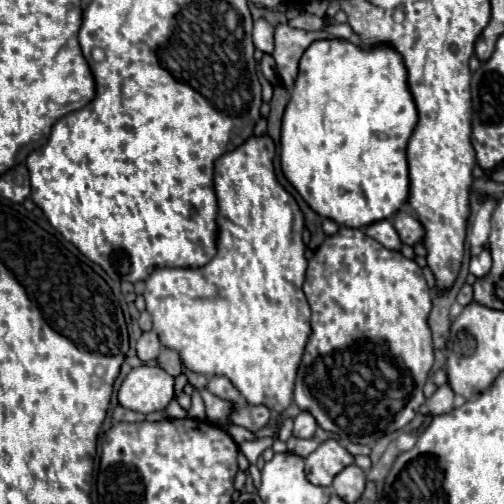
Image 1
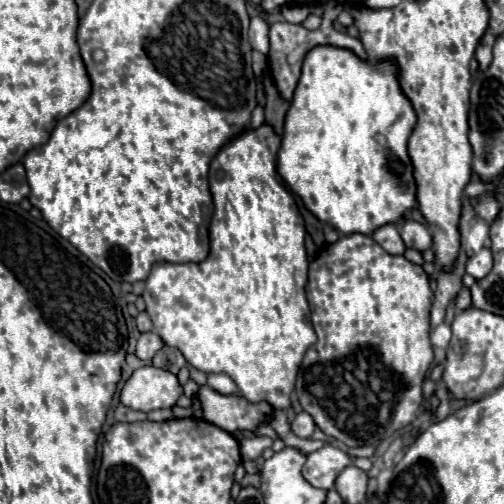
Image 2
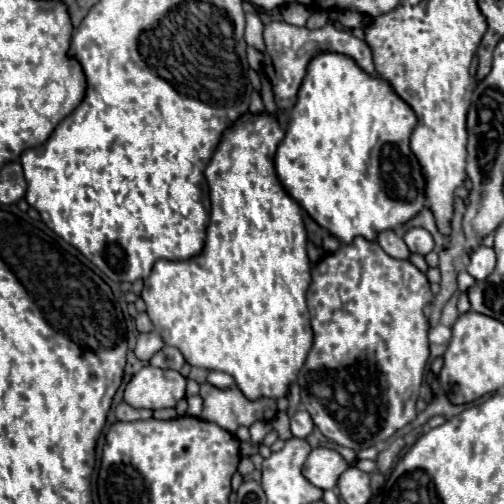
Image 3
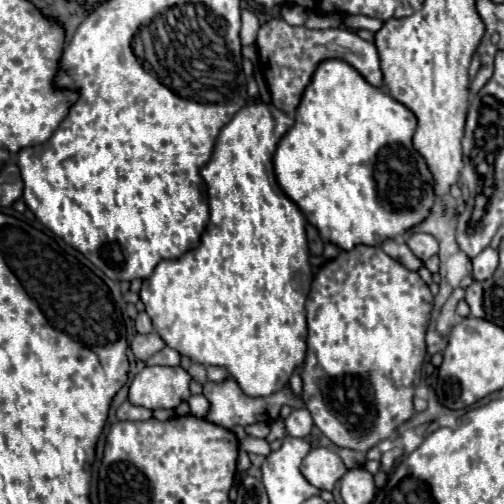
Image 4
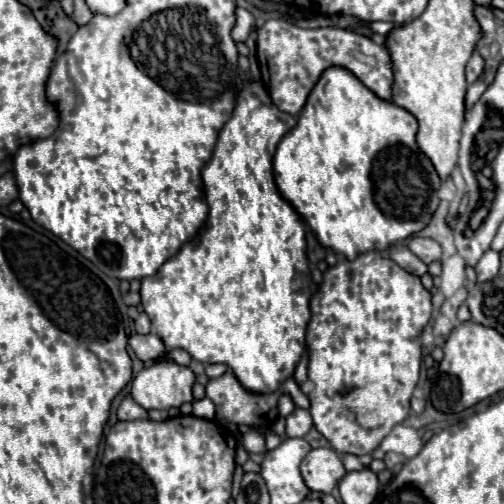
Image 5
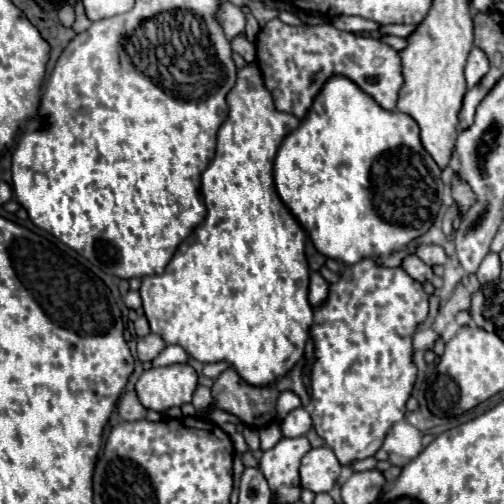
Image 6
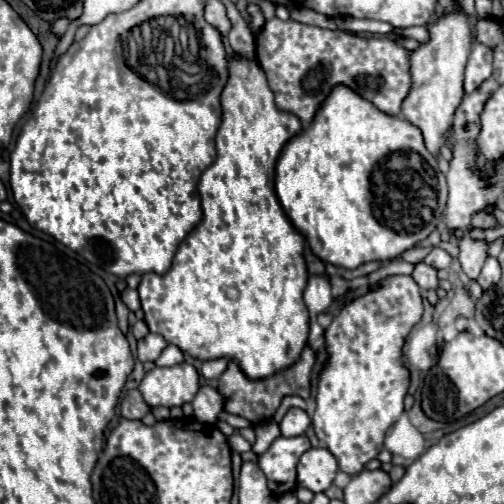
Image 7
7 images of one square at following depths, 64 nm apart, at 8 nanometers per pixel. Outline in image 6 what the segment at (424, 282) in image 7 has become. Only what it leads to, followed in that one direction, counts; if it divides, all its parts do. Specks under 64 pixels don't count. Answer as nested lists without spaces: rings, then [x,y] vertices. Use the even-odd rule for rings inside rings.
[[[408,256],[408,258],[402,262],[402,268],[404,268],[414,280],[418,280],[420,284],[432,282],[432,278],[434,278],[432,268],[430,268],[428,264],[424,264],[418,256]]]

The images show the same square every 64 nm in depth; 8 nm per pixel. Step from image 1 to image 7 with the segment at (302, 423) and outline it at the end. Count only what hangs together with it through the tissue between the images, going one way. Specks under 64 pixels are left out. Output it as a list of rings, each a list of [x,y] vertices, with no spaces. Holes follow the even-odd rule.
[[[288,408],[286,416],[280,422],[280,432],[284,436],[300,436],[310,426],[310,416],[300,408]]]

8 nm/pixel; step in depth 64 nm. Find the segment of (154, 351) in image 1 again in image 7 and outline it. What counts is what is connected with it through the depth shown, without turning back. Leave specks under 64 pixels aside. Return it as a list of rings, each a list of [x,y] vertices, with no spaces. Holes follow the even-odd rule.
[[[146,334],[142,340],[138,340],[138,360],[140,362],[156,360],[166,346],[168,342],[160,334]]]

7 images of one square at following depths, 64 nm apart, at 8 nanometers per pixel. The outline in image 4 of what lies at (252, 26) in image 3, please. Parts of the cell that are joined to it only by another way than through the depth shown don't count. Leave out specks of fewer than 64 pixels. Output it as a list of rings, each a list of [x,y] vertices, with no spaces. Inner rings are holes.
[[[242,10],[240,42],[242,42],[244,46],[248,46],[248,44],[254,44],[258,28],[260,28],[260,24],[258,24],[258,18],[256,18],[256,14],[254,14],[254,12],[250,12],[250,10]]]

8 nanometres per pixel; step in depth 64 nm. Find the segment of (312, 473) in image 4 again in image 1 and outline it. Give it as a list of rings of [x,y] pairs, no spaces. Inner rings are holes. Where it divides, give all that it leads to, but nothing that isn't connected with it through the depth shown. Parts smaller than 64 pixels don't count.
[[[326,440],[306,458],[304,472],[312,484],[330,486],[334,476],[352,462],[354,456],[346,448],[342,448],[336,440]]]

